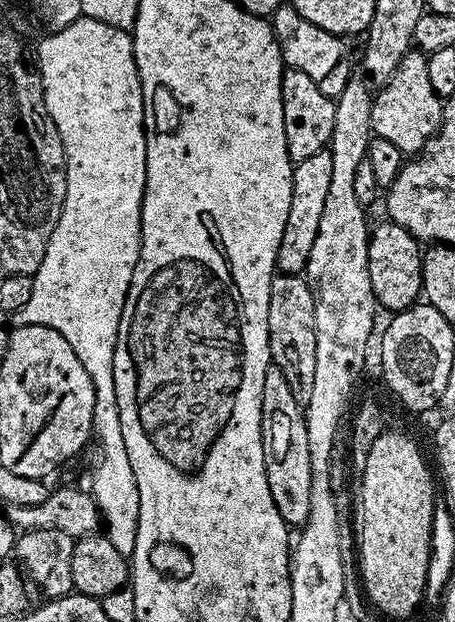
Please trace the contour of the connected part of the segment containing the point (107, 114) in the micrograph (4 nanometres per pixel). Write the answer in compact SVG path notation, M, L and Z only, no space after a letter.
M77 18L72 24L68 24L68 28L56 30L45 35L47 38L38 46L38 62L36 58L36 69L39 76L42 78L42 91L44 92L44 104L48 108L48 112L52 116L52 120L56 124L56 128L60 132L60 140L62 147L66 153L66 199L62 205L62 215L56 224L56 228L52 232L52 236L48 240L48 252L44 252L44 260L40 264L40 268L35 272L32 284L32 296L29 297L28 304L24 308L20 308L16 314L17 321L24 326L47 326L56 332L60 332L60 336L64 336L64 340L68 340L68 345L71 346L72 352L76 352L76 360L80 360L80 364L84 364L84 372L88 372L88 376L92 380L92 388L94 389L94 428L92 431L93 437L98 438L98 463L94 466L94 475L90 478L89 493L93 495L94 502L98 506L98 513L101 514L101 525L104 527L104 533L108 540L112 540L112 548L116 548L116 552L127 556L133 555L136 548L136 532L138 531L138 521L140 520L140 488L136 488L136 476L132 476L132 463L128 461L128 448L124 448L124 432L120 428L120 412L118 411L118 401L116 400L116 384L114 383L114 353L116 352L116 336L120 328L120 316L124 312L124 300L128 296L128 288L132 284L132 272L136 268L136 260L140 256L140 244L142 243L142 225L140 224L140 208L144 200L144 184L146 183L146 129L144 128L144 104L142 103L142 85L140 84L140 76L136 68L136 60L134 59L134 40L127 31L120 28L112 28L112 24L100 24L100 20L92 20L91 18Z

